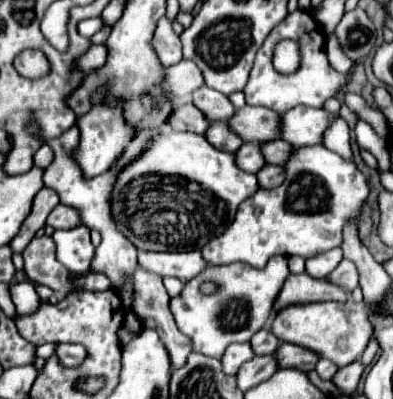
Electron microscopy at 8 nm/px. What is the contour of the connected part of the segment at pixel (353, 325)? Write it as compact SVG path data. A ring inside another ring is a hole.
M316 302L316 304L300 304L300 306L288 306L282 312L276 314L272 322L272 332L280 342L290 342L304 346L320 358L326 358L334 362L338 368L344 368L358 360L362 352L366 350L368 342L374 338L374 322L370 320L372 308L366 306L366 302Z

